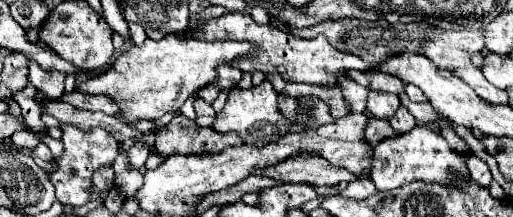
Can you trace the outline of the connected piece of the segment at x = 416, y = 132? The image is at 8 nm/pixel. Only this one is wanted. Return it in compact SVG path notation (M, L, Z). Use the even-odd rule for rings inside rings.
M416 126L414 130L400 134L398 138L384 138L374 148L374 168L372 178L378 190L394 190L404 184L410 184L414 180L422 182L438 182L448 184L448 170L454 170L458 174L468 174L466 162L460 154L456 154L452 148L448 148L448 142L442 138L442 134L426 128Z

